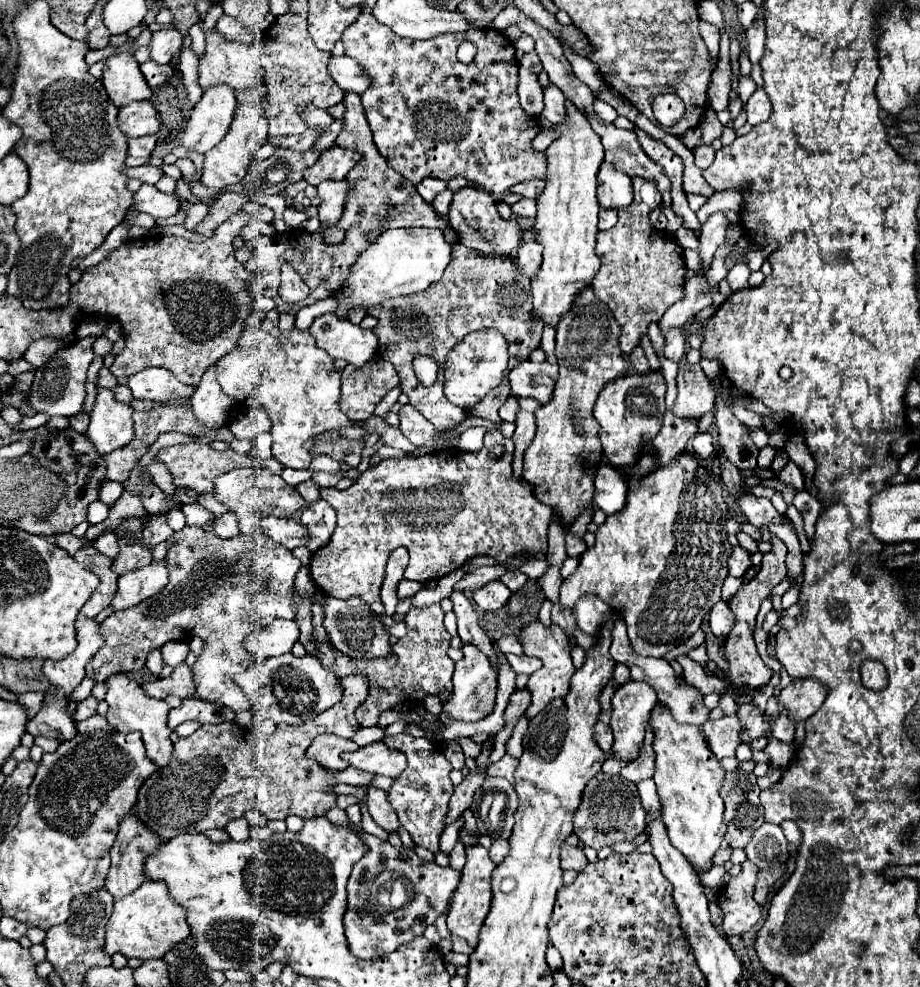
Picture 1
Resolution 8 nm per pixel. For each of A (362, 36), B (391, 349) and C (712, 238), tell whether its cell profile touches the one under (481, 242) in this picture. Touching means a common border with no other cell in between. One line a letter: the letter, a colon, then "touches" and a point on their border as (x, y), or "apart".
A: touches (483, 189)
B: touches (482, 253)
C: apart

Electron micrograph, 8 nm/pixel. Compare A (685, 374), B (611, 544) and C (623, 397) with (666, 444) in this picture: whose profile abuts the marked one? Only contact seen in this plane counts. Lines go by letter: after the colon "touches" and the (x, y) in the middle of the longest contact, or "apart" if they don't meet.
A: touches (684, 417)
B: touches (674, 457)
C: touches (660, 427)

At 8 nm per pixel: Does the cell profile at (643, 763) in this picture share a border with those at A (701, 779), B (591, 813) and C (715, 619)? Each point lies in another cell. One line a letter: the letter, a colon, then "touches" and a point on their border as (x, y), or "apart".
A: touches (653, 751)
B: touches (627, 779)
C: apart

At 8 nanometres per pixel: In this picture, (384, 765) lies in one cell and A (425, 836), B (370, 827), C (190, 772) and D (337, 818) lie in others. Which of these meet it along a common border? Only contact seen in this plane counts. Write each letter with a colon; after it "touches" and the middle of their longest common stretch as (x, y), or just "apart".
A: touches (400, 752)
B: apart
C: touches (362, 770)
D: apart

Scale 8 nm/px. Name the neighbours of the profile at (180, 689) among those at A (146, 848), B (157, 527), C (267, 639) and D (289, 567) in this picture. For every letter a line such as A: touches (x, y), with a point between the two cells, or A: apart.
A: apart
B: apart
C: apart
D: touches (195, 688)

